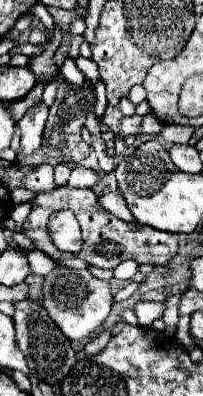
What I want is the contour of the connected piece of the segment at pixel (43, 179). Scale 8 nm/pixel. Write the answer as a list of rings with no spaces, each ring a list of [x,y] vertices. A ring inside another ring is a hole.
[[[42,163],[42,167],[34,167],[32,171],[26,173],[26,177],[22,179],[22,185],[24,185],[26,189],[30,189],[34,195],[54,191],[54,189],[56,189],[56,183],[54,183],[52,165]]]

